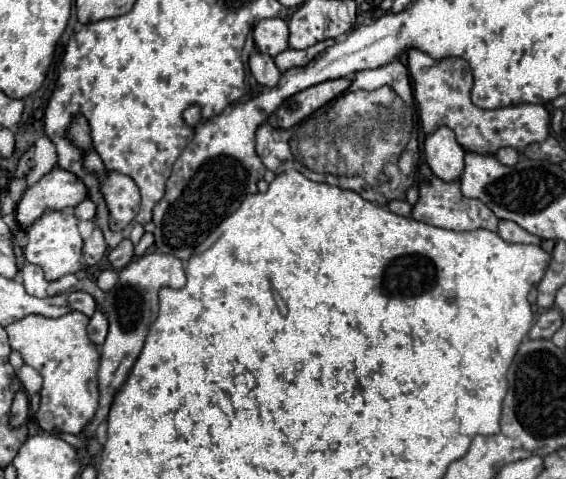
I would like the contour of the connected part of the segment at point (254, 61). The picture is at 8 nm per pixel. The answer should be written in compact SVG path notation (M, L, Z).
M255 52L249 58L249 68L251 68L251 74L255 76L255 80L269 88L273 88L281 78L281 72L277 70L273 58L267 54L261 54L261 52Z

